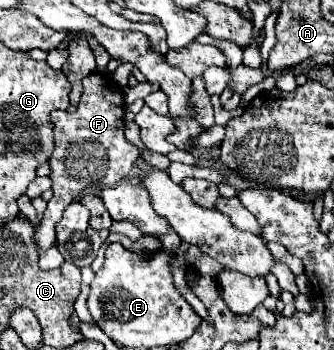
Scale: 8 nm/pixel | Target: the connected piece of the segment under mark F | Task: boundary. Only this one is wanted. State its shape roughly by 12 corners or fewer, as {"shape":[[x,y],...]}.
{"shape":[[84,81],[74,113],[52,111],[52,199],[34,233],[56,243],[66,205],[128,177],[124,89]]}

